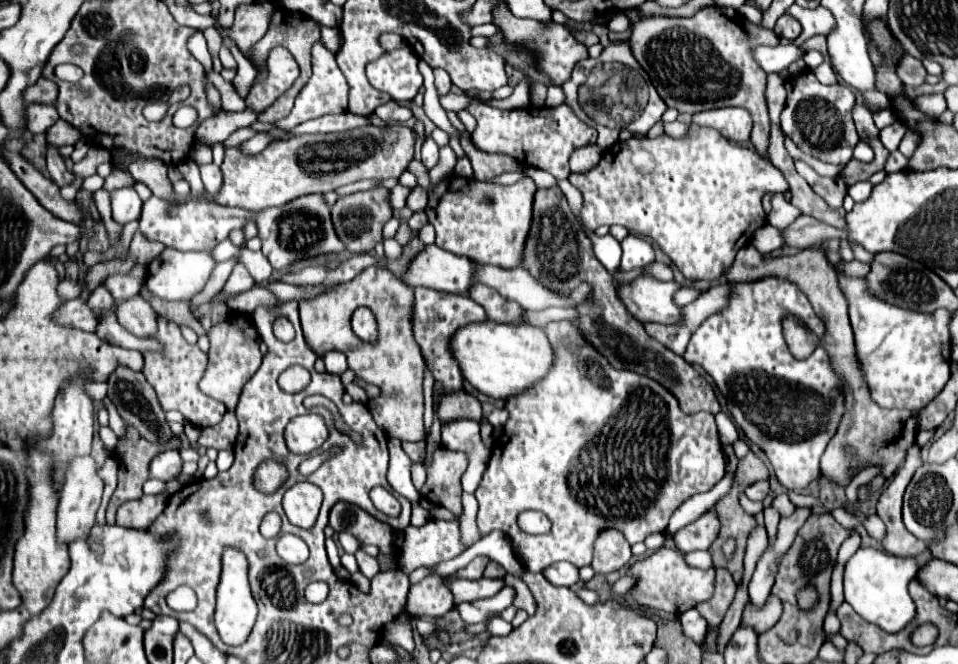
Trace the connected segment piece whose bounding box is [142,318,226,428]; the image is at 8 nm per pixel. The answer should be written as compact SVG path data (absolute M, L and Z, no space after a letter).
M160 318L158 322L160 322L158 324L158 336L154 336L154 338L164 344L164 352L160 352L160 354L154 354L154 352L144 354L146 364L144 364L142 372L144 372L146 380L150 382L150 386L156 390L162 408L182 412L184 418L190 424L198 426L198 428L218 424L222 420L224 412L226 412L226 406L222 402L206 396L198 388L198 382L202 380L202 376L206 372L206 366L208 366L208 356L198 346L192 346L182 338L180 326L176 326L170 320L164 320L164 318Z

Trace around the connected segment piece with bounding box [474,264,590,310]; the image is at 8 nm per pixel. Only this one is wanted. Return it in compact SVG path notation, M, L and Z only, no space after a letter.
M480 264L474 266L476 266L474 276L476 282L496 288L502 296L518 302L526 310L546 310L550 306L570 308L582 304L590 294L590 286L582 284L570 296L558 296L548 288L544 288L540 282L536 282L524 268L506 270L498 266L480 266Z

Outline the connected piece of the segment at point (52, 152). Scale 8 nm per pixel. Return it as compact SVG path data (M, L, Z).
M48 144L48 152L46 152L46 160L48 160L48 172L52 176L54 182L58 182L58 186L66 186L72 182L72 174L66 170L66 164L64 164L64 158L60 156L60 150L58 146L54 144Z

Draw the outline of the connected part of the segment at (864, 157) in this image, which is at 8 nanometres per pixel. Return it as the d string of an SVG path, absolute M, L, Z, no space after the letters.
M860 142L856 148L854 148L854 158L860 160L860 162L870 162L874 158L874 152L872 148L866 144L866 142Z

